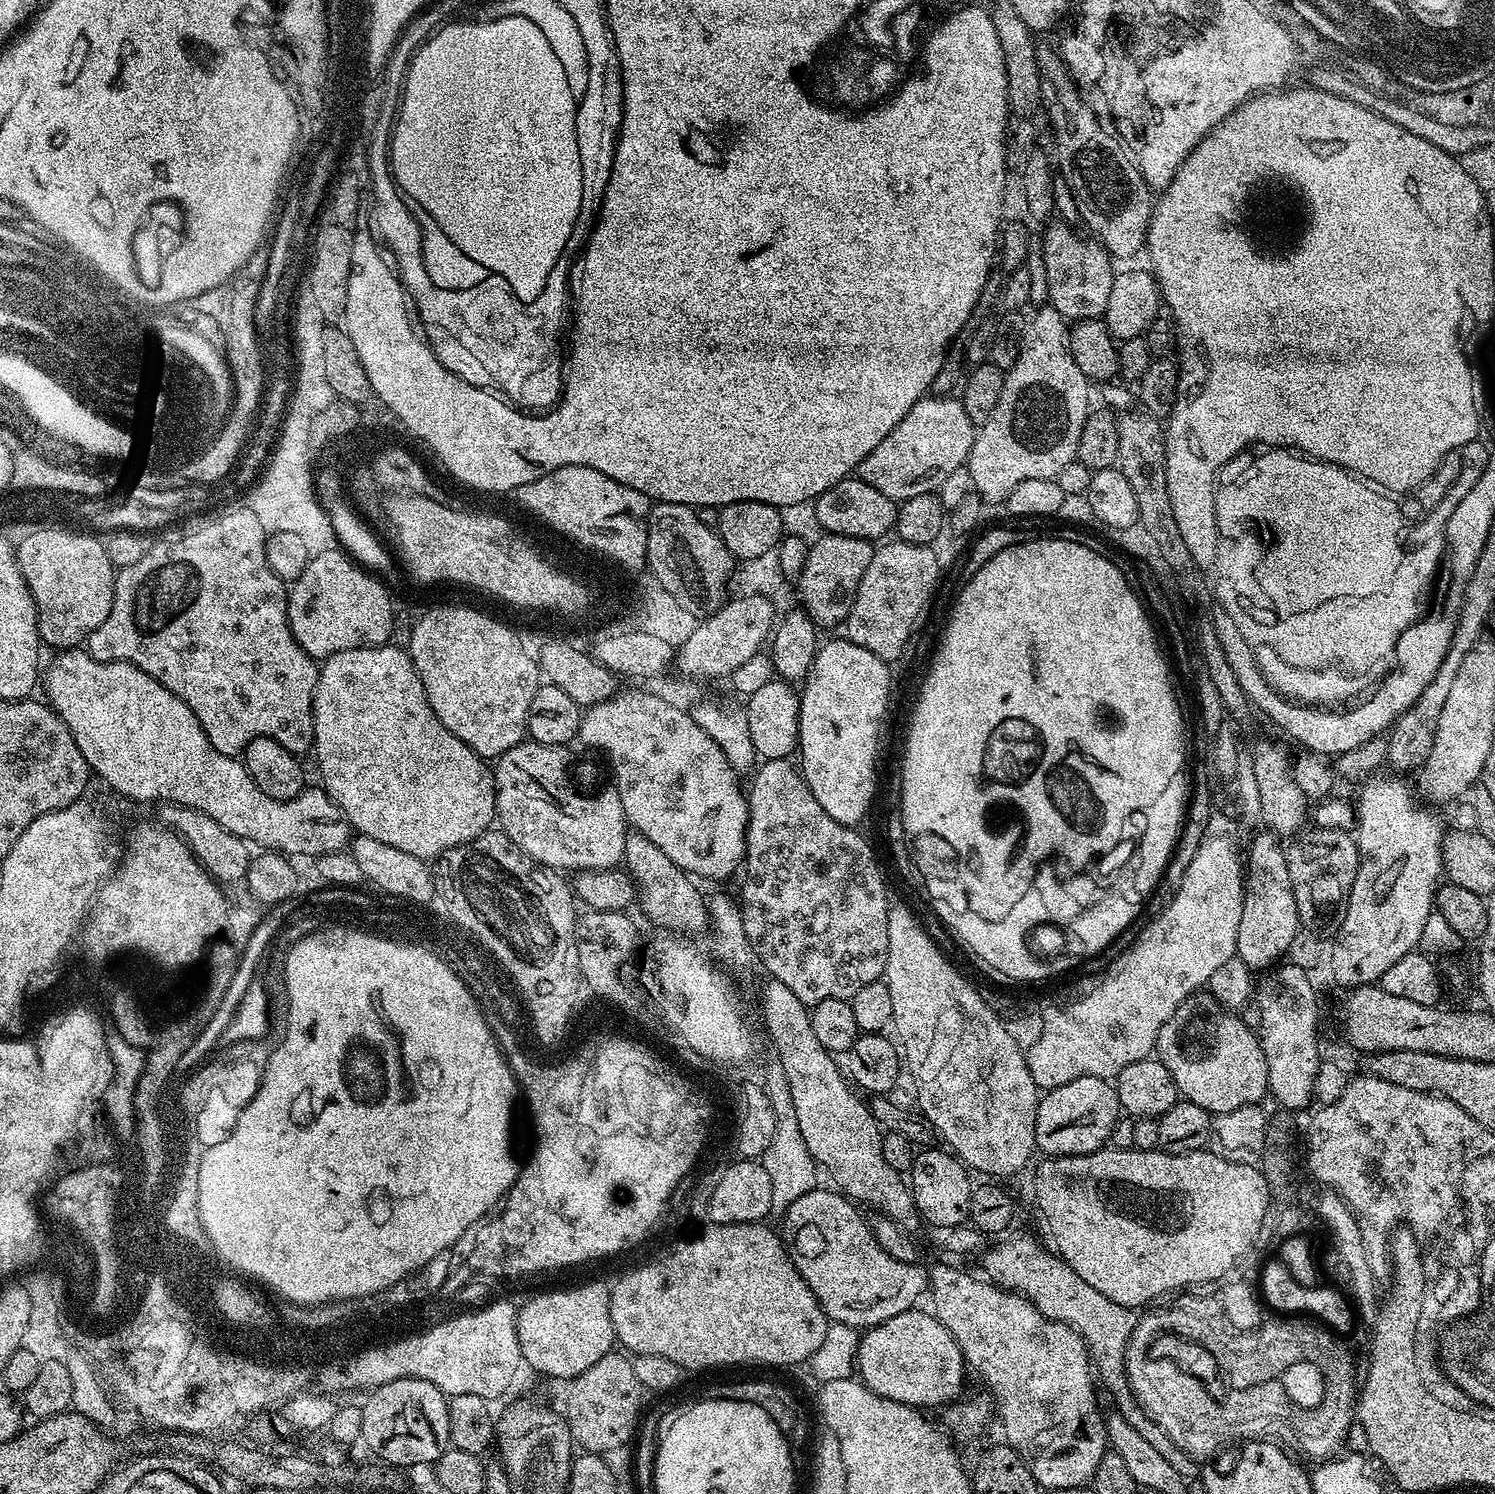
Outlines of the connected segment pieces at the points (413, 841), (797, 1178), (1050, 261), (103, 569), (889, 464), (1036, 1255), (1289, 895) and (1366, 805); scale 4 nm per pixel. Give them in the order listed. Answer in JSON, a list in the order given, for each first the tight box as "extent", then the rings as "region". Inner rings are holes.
[{"extent":[312,643,496,862],"region":[[[391,643],[381,644],[374,648],[351,648],[327,657],[319,665],[320,677],[316,683],[316,693],[312,699],[312,717],[314,718],[314,757],[320,767],[322,787],[330,799],[344,812],[349,825],[359,835],[378,838],[378,842],[386,842],[386,846],[394,846],[397,850],[406,850],[406,854],[414,854],[425,862],[435,861],[446,850],[454,846],[462,846],[474,838],[478,838],[493,827],[496,815],[496,777],[483,756],[479,756],[466,742],[454,738],[442,722],[434,714],[430,702],[426,698],[426,690],[422,686],[422,678],[412,665],[412,658],[403,648]]]},{"extent":[762,1071,818,1213],"region":[[[783,1071],[767,1073],[768,1082],[767,1103],[774,1106],[776,1115],[776,1129],[774,1130],[774,1142],[764,1151],[762,1163],[764,1169],[770,1174],[770,1186],[774,1186],[774,1198],[772,1199],[772,1212],[783,1213],[787,1205],[790,1205],[802,1197],[808,1191],[815,1189],[816,1172],[818,1165],[813,1160],[810,1150],[806,1150],[806,1142],[802,1138],[802,1130],[798,1130],[798,1118],[794,1114],[794,1106],[790,1098],[790,1086],[786,1082]]]},{"extent":[1038,223,1114,322],"region":[[[1049,223],[1049,228],[1044,232],[1044,241],[1039,241],[1038,244],[1046,266],[1048,304],[1058,310],[1058,314],[1062,314],[1068,322],[1103,317],[1106,302],[1110,302],[1110,286],[1114,275],[1110,253],[1095,239],[1087,235],[1079,236],[1072,229],[1075,227],[1071,223],[1059,223]]]},{"extent":[15,527,114,650],"region":[[[63,527],[59,532],[21,536],[15,549],[16,561],[36,603],[41,641],[45,645],[53,644],[56,650],[67,650],[77,642],[87,641],[89,634],[106,622],[112,605],[114,569],[100,539]]]},{"extent":[858,394,977,502],"region":[[[929,394],[908,411],[906,418],[902,418],[870,454],[866,454],[858,469],[859,479],[897,502],[936,492],[949,474],[965,467],[977,431],[977,425],[966,414],[963,399]]]},{"extent":[982,1236,1198,1478],"region":[[[1016,1236],[1005,1244],[993,1243],[983,1253],[982,1259],[984,1268],[988,1271],[985,1272],[987,1279],[1023,1296],[1050,1319],[1061,1320],[1063,1324],[1075,1327],[1078,1335],[1088,1345],[1088,1354],[1094,1365],[1095,1375],[1103,1391],[1105,1388],[1112,1395],[1118,1415],[1126,1418],[1126,1422],[1130,1422],[1130,1426],[1134,1426],[1134,1430],[1138,1430],[1138,1434],[1142,1434],[1142,1438],[1146,1438],[1146,1442],[1150,1442],[1150,1446],[1154,1446],[1154,1450],[1158,1450],[1158,1454],[1162,1454],[1162,1458],[1166,1458],[1166,1462],[1170,1462],[1170,1466],[1174,1466],[1178,1474],[1192,1478],[1198,1464],[1197,1457],[1182,1451],[1172,1441],[1170,1434],[1166,1434],[1166,1430],[1153,1424],[1144,1413],[1144,1407],[1136,1400],[1134,1390],[1128,1381],[1126,1350],[1131,1332],[1136,1326],[1137,1313],[1118,1302],[1110,1302],[1106,1294],[1098,1294],[1094,1286],[1089,1286],[1083,1278],[1078,1278],[1076,1271],[1064,1261],[1063,1256],[1052,1250],[1047,1252],[1032,1236]]]},{"extent":[1236,830,1300,972],"region":[[[1270,830],[1263,831],[1254,844],[1258,858],[1247,859],[1246,862],[1242,918],[1239,919],[1236,939],[1237,959],[1252,972],[1267,971],[1279,963],[1300,931],[1287,855],[1283,847],[1280,848],[1277,835]]]},{"extent":[1331,774,1446,990],"region":[[[1396,774],[1380,775],[1373,775],[1360,784],[1365,783],[1360,788],[1360,801],[1356,800],[1354,804],[1354,839],[1360,851],[1360,865],[1350,890],[1346,918],[1331,941],[1332,976],[1344,990],[1375,985],[1380,976],[1398,962],[1398,958],[1421,943],[1423,928],[1434,913],[1436,889],[1442,880],[1441,844],[1446,833],[1445,826],[1440,825],[1434,813],[1423,808],[1424,804],[1416,796],[1417,801],[1412,797],[1413,789],[1408,789],[1404,781],[1407,779]]]}]

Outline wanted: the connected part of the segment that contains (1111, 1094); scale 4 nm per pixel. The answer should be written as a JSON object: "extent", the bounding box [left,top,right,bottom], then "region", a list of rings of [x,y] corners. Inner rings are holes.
{"extent":[1036,1076,1122,1157],"region":[[[1097,1076],[1074,1078],[1066,1086],[1047,1089],[1036,1111],[1036,1146],[1049,1157],[1085,1156],[1109,1143],[1116,1119],[1122,1116],[1120,1099],[1109,1081]]]}

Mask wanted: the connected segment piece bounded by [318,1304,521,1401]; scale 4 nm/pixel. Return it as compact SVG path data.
M505 1304L496 1305L475 1316L464 1316L451 1324L444 1324L429 1332L428 1336L416 1336L416 1340L400 1340L400 1344L382 1349L362 1349L357 1354L356 1364L340 1372L336 1362L328 1364L318 1372L318 1384L325 1393L337 1394L347 1388L380 1388L386 1382L402 1378L418 1378L438 1386L445 1396L478 1394L491 1401L500 1396L512 1384L521 1371L516 1367L516 1340L512 1328L512 1309Z

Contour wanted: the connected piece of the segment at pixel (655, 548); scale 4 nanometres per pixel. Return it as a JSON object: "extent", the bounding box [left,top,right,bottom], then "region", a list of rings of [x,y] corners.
{"extent":[647,502,734,612],"region":[[[659,502],[651,505],[648,514],[648,558],[647,567],[652,567],[651,575],[654,580],[662,580],[667,585],[668,591],[676,596],[680,603],[687,605],[692,612],[707,612],[719,603],[724,578],[732,574],[734,558],[730,550],[722,542],[716,528],[707,528],[698,520],[696,509],[686,504],[662,504]]]}

